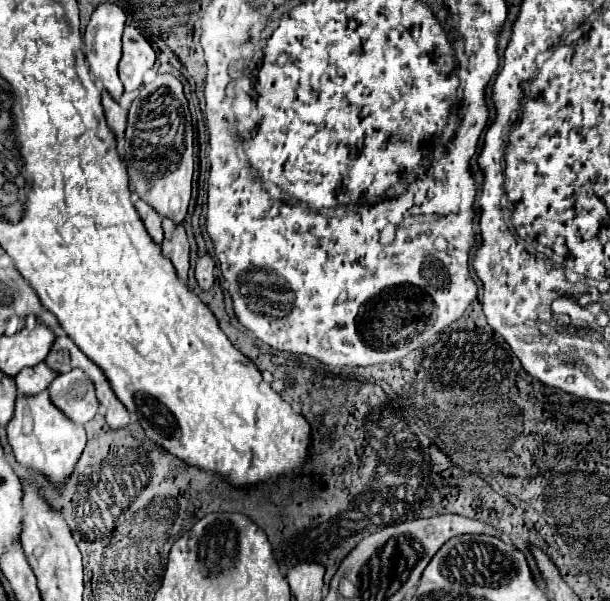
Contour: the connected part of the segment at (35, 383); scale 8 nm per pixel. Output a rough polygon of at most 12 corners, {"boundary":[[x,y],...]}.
{"boundary":[[45,362],[23,368],[19,394],[37,394],[57,378]]}

